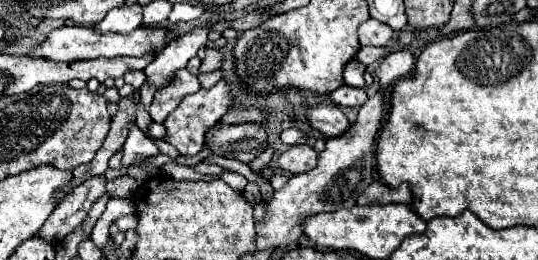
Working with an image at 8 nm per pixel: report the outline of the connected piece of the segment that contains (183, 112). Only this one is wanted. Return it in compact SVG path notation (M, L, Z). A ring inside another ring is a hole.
M221 79L211 89L201 87L197 93L183 97L181 103L173 109L173 113L169 113L167 119L163 121L163 125L167 129L167 135L163 137L163 141L177 147L177 151L181 155L197 155L203 149L203 139L205 139L203 133L209 127L213 127L215 121L219 121L229 111L229 105L233 103L229 97L229 91L231 91L229 83L225 79Z

